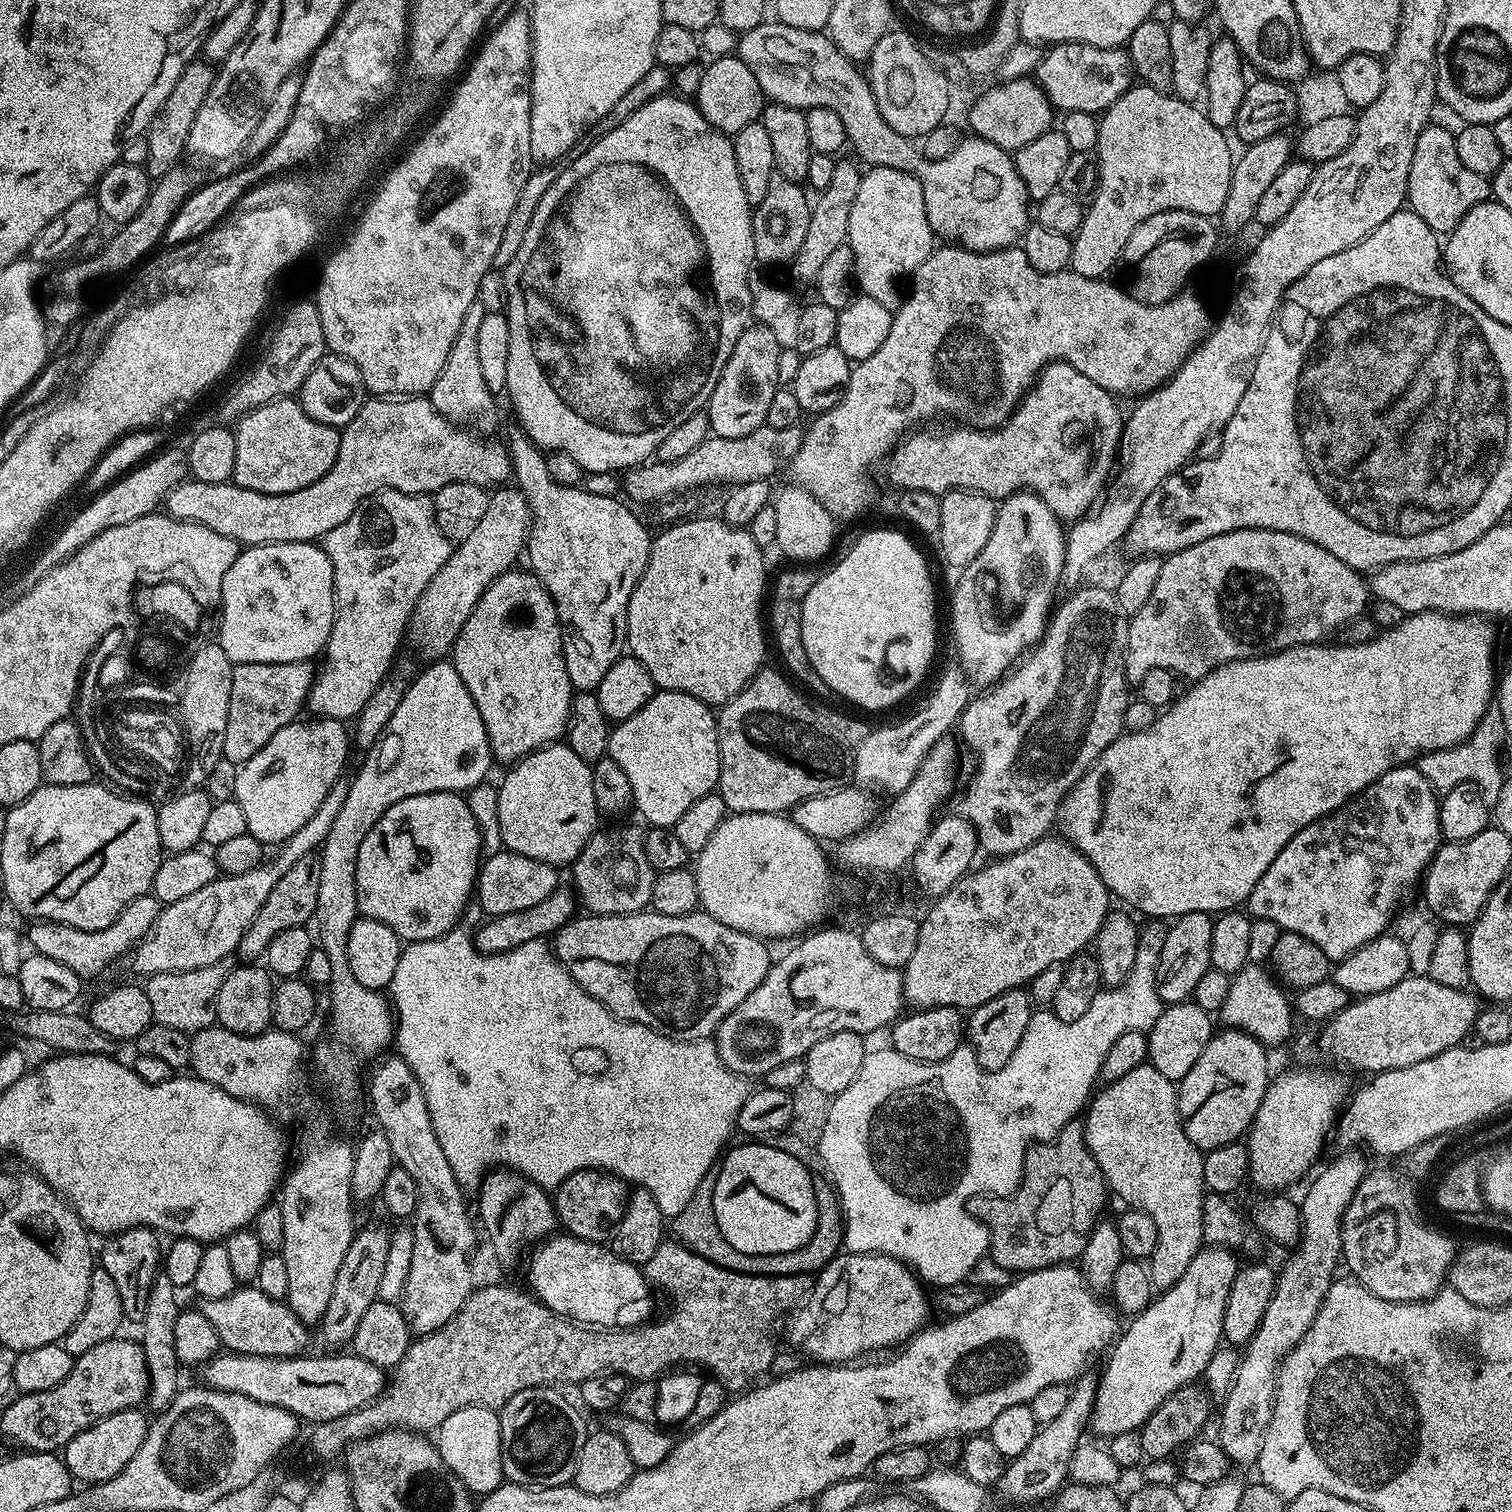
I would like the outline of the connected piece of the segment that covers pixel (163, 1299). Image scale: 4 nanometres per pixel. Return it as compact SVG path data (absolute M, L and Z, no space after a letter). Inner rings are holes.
M162 1272L157 1273L154 1283L151 1286L150 1298L147 1299L146 1314L140 1321L142 1327L142 1338L140 1337L140 1345L146 1358L148 1370L148 1394L146 1397L147 1407L154 1409L154 1412L164 1411L172 1404L172 1400L176 1397L180 1389L180 1382L178 1382L178 1370L180 1370L180 1363L177 1354L174 1353L174 1327L180 1313L180 1306L178 1306L178 1290L170 1282Z

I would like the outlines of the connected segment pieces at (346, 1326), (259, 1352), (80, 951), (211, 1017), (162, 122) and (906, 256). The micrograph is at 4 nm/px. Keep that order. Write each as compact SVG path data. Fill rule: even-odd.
M376 1224L369 1228L361 1227L352 1237L350 1250L346 1250L346 1258L342 1258L342 1266L338 1266L338 1278L334 1278L334 1290L330 1293L326 1314L318 1325L318 1331L324 1335L326 1343L347 1345L351 1341L354 1330L358 1330L358 1322L362 1322L362 1314L366 1314L366 1310L370 1310L370 1306L378 1298L378 1285L382 1283L382 1269L386 1266L386 1254L390 1254L391 1241L389 1229L379 1228Z
M240 1286L226 1298L203 1301L199 1312L214 1326L221 1345L229 1353L241 1356L291 1358L301 1355L308 1344L309 1325L291 1312L284 1300L275 1300L255 1286Z
M154 895L139 896L126 906L126 910L122 910L122 914L118 914L114 922L110 922L110 926L93 932L84 932L81 928L66 926L53 920L38 920L29 923L26 940L35 955L54 958L54 962L62 962L62 966L74 970L74 974L88 978L106 971L119 956L127 957L152 931L152 923L159 918L161 907L162 904Z
M220 961L214 966L199 967L198 970L159 972L149 977L144 989L150 1001L153 1021L181 1030L189 1036L211 1027L216 1018L218 989L228 977L229 971L229 963Z
M193 62L178 78L174 90L170 90L170 98L162 102L156 117L148 126L146 139L148 142L148 162L146 171L149 177L165 176L171 168L181 163L180 155L185 155L188 144L190 126L194 126L194 118L198 110L202 110L202 102L206 102L206 94L210 94L210 86L216 77L216 68L208 62Z
M869 167L867 171L861 175L858 198L854 198L850 206L850 230L846 243L851 246L854 253L854 280L859 291L874 298L874 302L882 302L882 306L896 310L902 303L900 283L903 280L905 283L912 273L918 270L918 266L926 262L926 258L934 250L934 233L927 218L923 186L913 173L874 167Z

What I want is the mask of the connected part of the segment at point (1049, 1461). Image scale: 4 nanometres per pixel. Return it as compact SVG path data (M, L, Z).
M1084 1374L1075 1381L1074 1387L1068 1393L1066 1410L1054 1418L1054 1422L1043 1425L1037 1431L1034 1442L1022 1450L1022 1454L1011 1457L1007 1461L1004 1473L998 1485L998 1491L1008 1500L1017 1500L1020 1504L1028 1504L1031 1500L1044 1500L1055 1497L1062 1485L1069 1479L1068 1467L1071 1456L1082 1443L1084 1428L1089 1427L1092 1418L1092 1409L1096 1407L1095 1375Z

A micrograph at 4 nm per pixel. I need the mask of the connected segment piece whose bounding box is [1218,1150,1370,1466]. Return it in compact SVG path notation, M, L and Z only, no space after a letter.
M1348 1150L1345 1156L1340 1156L1337 1158L1333 1164L1328 1164L1324 1169L1321 1170L1320 1173L1317 1171L1315 1173L1316 1181L1313 1182L1312 1185L1309 1186L1308 1189L1304 1192L1304 1201L1301 1199L1299 1201L1298 1207L1300 1209L1300 1239L1298 1241L1298 1247L1296 1253L1293 1254L1292 1257L1288 1260L1288 1265L1283 1269L1282 1267L1279 1269L1278 1275L1276 1277L1276 1289L1274 1290L1274 1294L1270 1298L1270 1306L1266 1306L1266 1314L1262 1314L1262 1322L1258 1326L1258 1330L1252 1335L1251 1340L1248 1341L1246 1347L1243 1349L1244 1357L1240 1360L1240 1365L1235 1365L1234 1375L1230 1380L1230 1387L1227 1389L1228 1397L1224 1400L1224 1409L1220 1412L1220 1436L1218 1435L1218 1443L1220 1445L1220 1449L1228 1455L1229 1461L1233 1465L1236 1464L1248 1464L1248 1466L1255 1465L1256 1459L1258 1458L1258 1454L1260 1453L1260 1447L1262 1446L1262 1442L1264 1441L1264 1435L1266 1434L1266 1430L1270 1426L1270 1422L1272 1421L1272 1411L1274 1410L1274 1406L1276 1405L1276 1382L1280 1379L1280 1365L1283 1364L1285 1358L1289 1356L1294 1350L1294 1346L1299 1342L1299 1340L1304 1337L1306 1334L1306 1330L1310 1330L1310 1326L1314 1322L1314 1318L1318 1314L1318 1310L1322 1306L1322 1302L1326 1298L1326 1294L1330 1290L1330 1286L1332 1285L1332 1281L1337 1279L1338 1272L1336 1272L1336 1267L1341 1267L1342 1257L1344 1255L1344 1251L1342 1250L1342 1222L1344 1221L1344 1215L1346 1214L1346 1206L1350 1206L1350 1198L1354 1198L1354 1190L1358 1190L1358 1186L1362 1182L1362 1178L1370 1171L1370 1164L1367 1164L1366 1161L1363 1160L1362 1157L1359 1156L1359 1151L1356 1150Z

